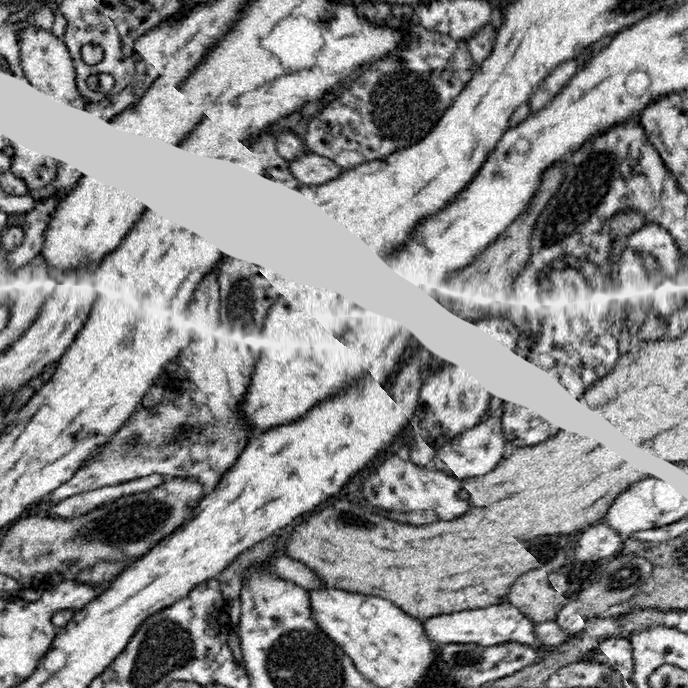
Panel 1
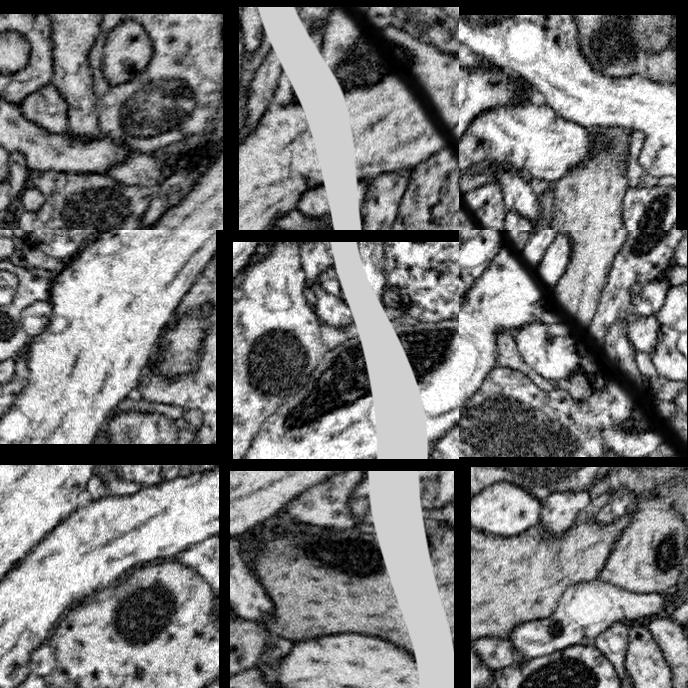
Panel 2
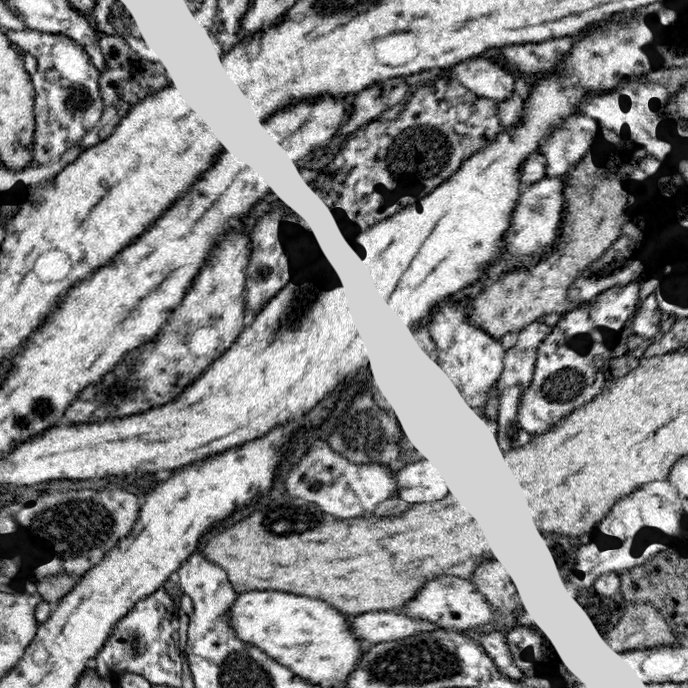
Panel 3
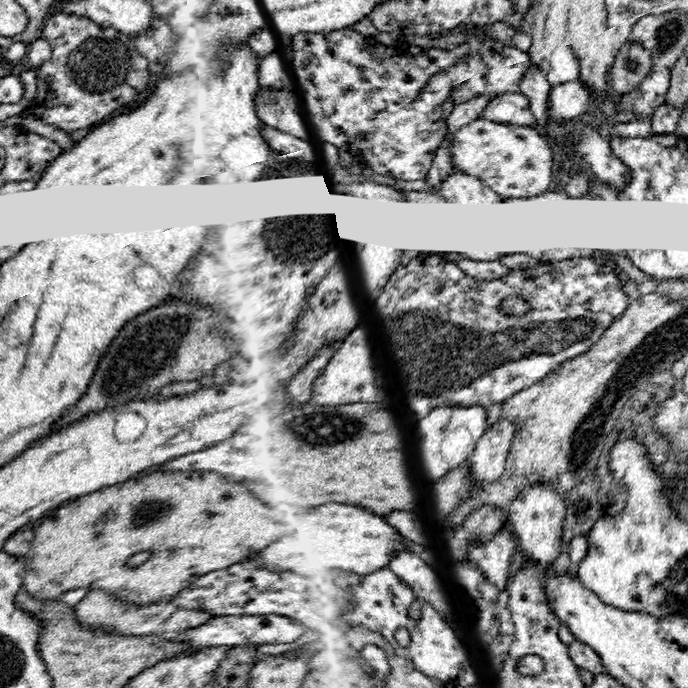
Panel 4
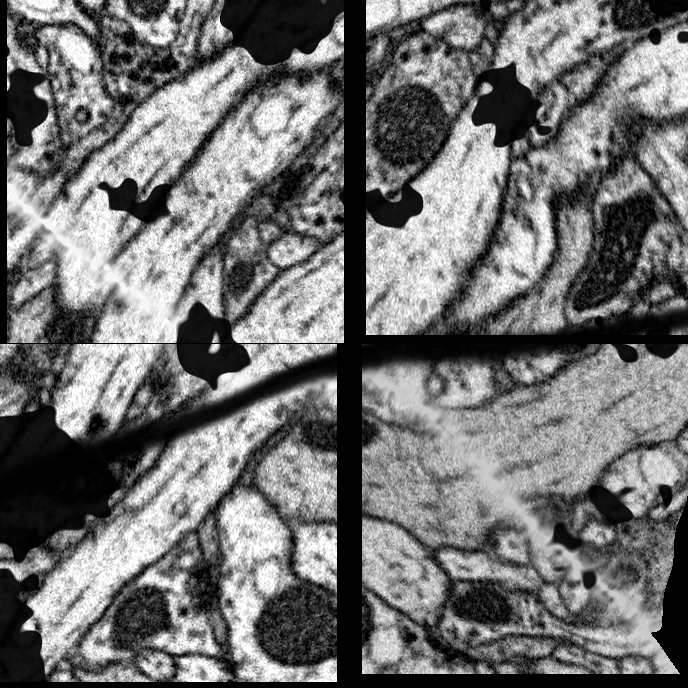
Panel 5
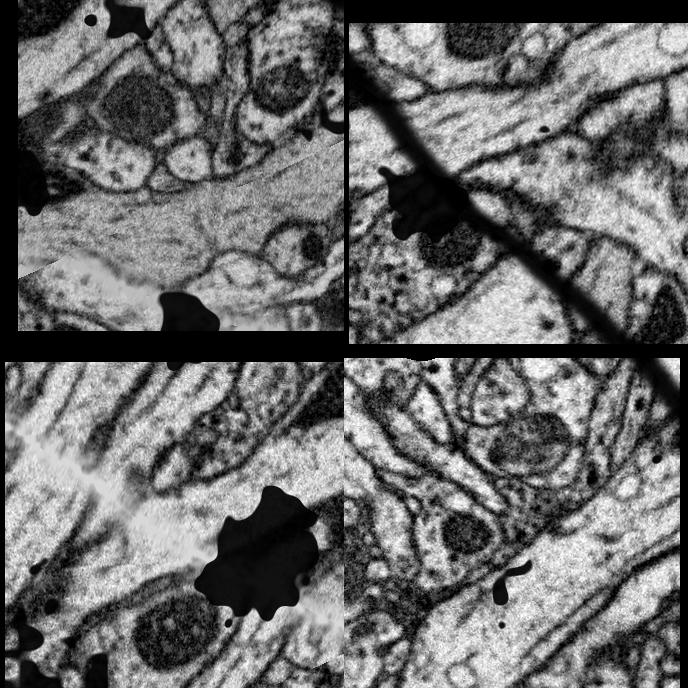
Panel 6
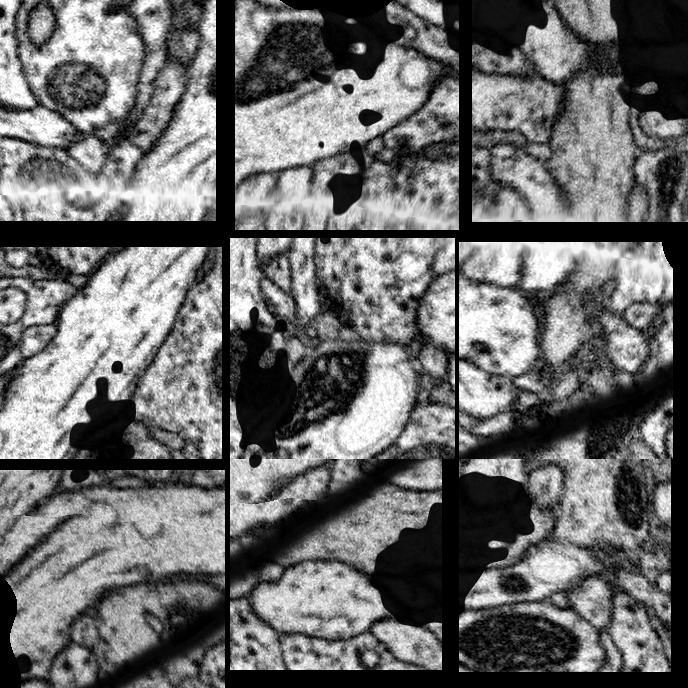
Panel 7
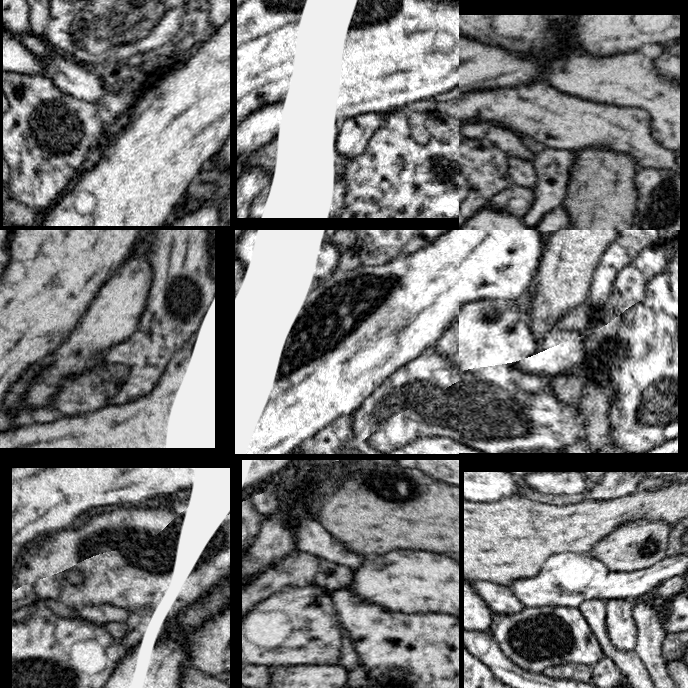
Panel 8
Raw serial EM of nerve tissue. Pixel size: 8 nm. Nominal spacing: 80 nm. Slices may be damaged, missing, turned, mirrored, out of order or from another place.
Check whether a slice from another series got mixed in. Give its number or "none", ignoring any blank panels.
none

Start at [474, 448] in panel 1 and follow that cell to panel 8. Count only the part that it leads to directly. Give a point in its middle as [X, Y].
[566, 483]

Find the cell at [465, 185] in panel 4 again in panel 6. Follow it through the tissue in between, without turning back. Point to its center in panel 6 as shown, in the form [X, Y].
[199, 55]

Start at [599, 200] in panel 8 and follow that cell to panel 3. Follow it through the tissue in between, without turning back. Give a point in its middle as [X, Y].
[596, 192]

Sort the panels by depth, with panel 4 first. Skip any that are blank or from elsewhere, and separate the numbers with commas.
4, 7, 2, 8, 6, 3, 5, 1

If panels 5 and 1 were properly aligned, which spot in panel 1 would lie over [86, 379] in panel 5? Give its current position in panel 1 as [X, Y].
[94, 366]

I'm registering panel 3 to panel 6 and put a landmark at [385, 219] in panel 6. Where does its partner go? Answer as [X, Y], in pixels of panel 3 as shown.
[364, 127]

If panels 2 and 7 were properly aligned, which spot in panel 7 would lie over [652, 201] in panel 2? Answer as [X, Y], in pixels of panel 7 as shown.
[659, 173]

